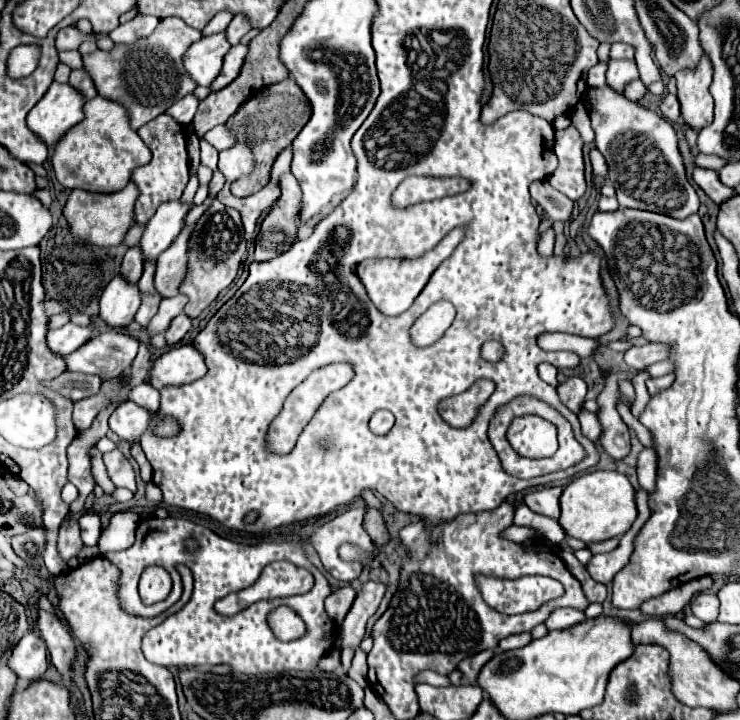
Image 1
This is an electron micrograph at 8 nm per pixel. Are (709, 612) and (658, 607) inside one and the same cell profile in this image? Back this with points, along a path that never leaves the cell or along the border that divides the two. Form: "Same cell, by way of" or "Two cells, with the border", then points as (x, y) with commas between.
Two cells, with the border (689, 607), (690, 603), (692, 602), (692, 599), (696, 595), (699, 595), (701, 592), (704, 591), (710, 591)

